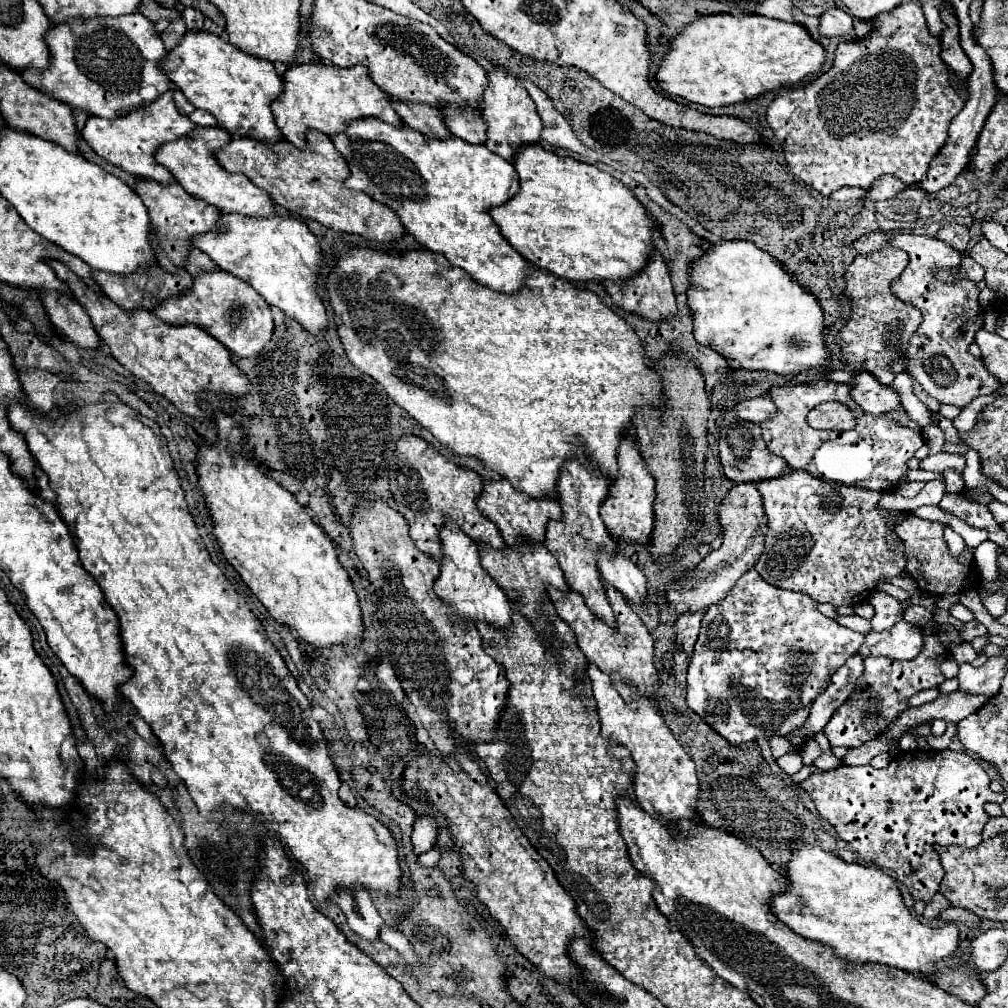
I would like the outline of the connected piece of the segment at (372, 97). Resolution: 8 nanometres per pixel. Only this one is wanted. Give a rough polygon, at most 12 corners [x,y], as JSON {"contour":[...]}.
{"contour":[[290,66],[272,102],[284,140],[402,120],[364,66]]}

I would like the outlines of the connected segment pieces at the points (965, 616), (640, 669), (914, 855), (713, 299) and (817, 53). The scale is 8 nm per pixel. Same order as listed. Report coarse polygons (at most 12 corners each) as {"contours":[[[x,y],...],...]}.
{"contours":[[[954,604],[950,608],[956,620],[972,622],[972,614],[966,606]],[[602,580],[614,626],[592,614],[568,584],[550,586],[556,612],[572,626],[588,662],[632,686],[660,688],[654,640],[614,586]],[[920,748],[800,782],[868,864],[932,900],[940,852],[1002,804],[974,756]],[[746,240],[692,266],[694,338],[746,370],[828,362],[818,300]],[[700,16],[656,80],[728,106],[820,74],[796,22]]]}

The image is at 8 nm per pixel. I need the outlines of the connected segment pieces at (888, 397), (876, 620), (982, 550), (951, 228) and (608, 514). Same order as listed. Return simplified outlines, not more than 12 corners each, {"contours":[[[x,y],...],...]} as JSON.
{"contours":[[[864,370],[854,374],[850,396],[868,414],[900,406],[892,388]],[[882,590],[868,603],[875,609],[872,630],[882,632],[902,618],[898,600]],[[986,540],[974,550],[982,580],[994,580],[998,568],[996,548]],[[946,224],[938,238],[956,250],[966,250],[968,228]],[[634,434],[620,440],[618,476],[600,516],[624,542],[654,530],[654,478]]]}

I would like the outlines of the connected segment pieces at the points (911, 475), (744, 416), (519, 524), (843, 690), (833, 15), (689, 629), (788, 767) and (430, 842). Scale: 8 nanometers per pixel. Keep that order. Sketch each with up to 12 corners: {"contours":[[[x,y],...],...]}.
{"contours":[[[909,469],[899,486],[913,481],[944,481],[942,473]],[[768,396],[742,400],[734,406],[738,420],[764,422],[774,416]],[[506,478],[484,484],[478,510],[508,546],[544,542],[558,500],[532,498]],[[862,656],[848,658],[814,700],[808,720],[786,736],[796,754],[850,698],[864,672]],[[840,8],[820,16],[826,38],[852,38],[852,16]],[[682,614],[674,642],[684,658],[692,656],[702,614]],[[794,754],[778,758],[784,774],[794,776],[802,768],[802,758]],[[434,818],[414,822],[412,846],[420,856],[434,846],[438,828]]]}

